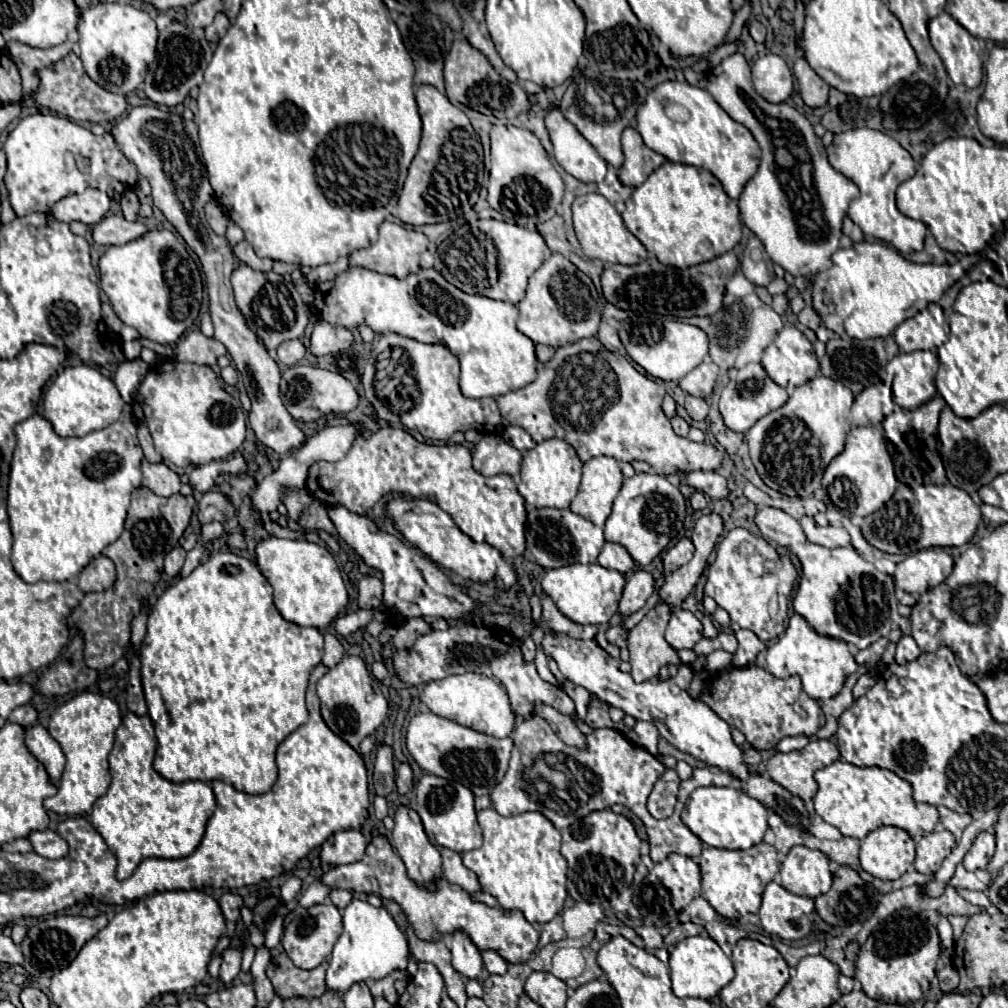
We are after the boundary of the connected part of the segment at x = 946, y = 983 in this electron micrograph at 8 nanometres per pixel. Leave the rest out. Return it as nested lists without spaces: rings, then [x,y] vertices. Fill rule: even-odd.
[[[943,966],[939,972],[937,972],[937,978],[941,982],[941,990],[943,992],[953,992],[959,984],[959,974],[953,966]]]

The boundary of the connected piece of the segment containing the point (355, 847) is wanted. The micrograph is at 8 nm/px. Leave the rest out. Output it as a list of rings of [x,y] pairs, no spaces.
[[[341,830],[325,840],[321,848],[321,860],[329,866],[351,864],[363,858],[365,846],[367,842],[363,834],[357,834],[357,830]]]

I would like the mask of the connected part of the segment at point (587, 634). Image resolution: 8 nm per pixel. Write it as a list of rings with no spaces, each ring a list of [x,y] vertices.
[[[543,594],[543,598],[541,598],[541,606],[543,606],[543,624],[549,630],[563,632],[571,638],[581,638],[581,640],[595,638],[595,634],[597,634],[595,626],[583,626],[583,624],[569,620],[565,614],[561,614],[561,610],[555,606],[555,602],[547,594]]]

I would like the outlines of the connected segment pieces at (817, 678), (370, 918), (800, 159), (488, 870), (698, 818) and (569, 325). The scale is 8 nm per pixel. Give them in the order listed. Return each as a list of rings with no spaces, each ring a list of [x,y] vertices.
[[[793,614],[783,638],[779,638],[767,650],[767,670],[777,678],[787,678],[787,676],[799,674],[809,698],[829,700],[841,692],[847,676],[857,670],[857,664],[845,642],[827,638],[827,636],[819,636],[807,624],[807,620],[803,620],[799,614]]]
[[[353,898],[353,902],[343,910],[343,924],[345,924],[343,934],[339,936],[333,948],[327,968],[325,978],[327,990],[345,994],[353,984],[381,980],[393,974],[395,970],[407,970],[409,962],[407,936],[403,930],[399,930],[399,926],[385,908],[375,908],[367,900]]]
[[[733,54],[725,58],[717,68],[711,68],[707,72],[707,92],[717,100],[717,104],[739,124],[749,128],[753,138],[761,146],[761,164],[757,174],[747,182],[741,198],[739,198],[739,210],[743,224],[763,242],[769,258],[783,266],[793,276],[807,276],[821,272],[823,268],[831,266],[831,252],[839,248],[841,238],[841,220],[849,208],[849,202],[859,194],[859,188],[855,182],[839,174],[831,168],[827,160],[827,150],[821,142],[821,138],[815,136],[813,126],[809,120],[799,114],[793,106],[781,102],[771,104],[765,98],[761,98],[751,84],[751,68],[741,54]]]
[[[485,808],[477,812],[479,826],[483,830],[483,846],[463,854],[463,864],[479,876],[479,882],[485,892],[497,898],[501,908],[505,910],[521,910],[523,916],[533,924],[551,922],[563,908],[567,898],[567,860],[561,856],[561,832],[547,820],[541,812],[523,812],[511,818],[497,814],[493,808]]]
[[[707,786],[695,788],[681,812],[683,824],[707,846],[727,848],[727,850],[745,850],[759,844],[765,836],[767,826],[767,808],[745,794],[743,790],[725,788],[725,786]]]
[[[553,254],[531,276],[527,296],[517,304],[517,330],[529,336],[533,342],[553,348],[595,336],[601,322],[601,312],[597,312],[597,298],[599,296],[591,278],[585,276],[577,266],[573,266],[565,256]]]

